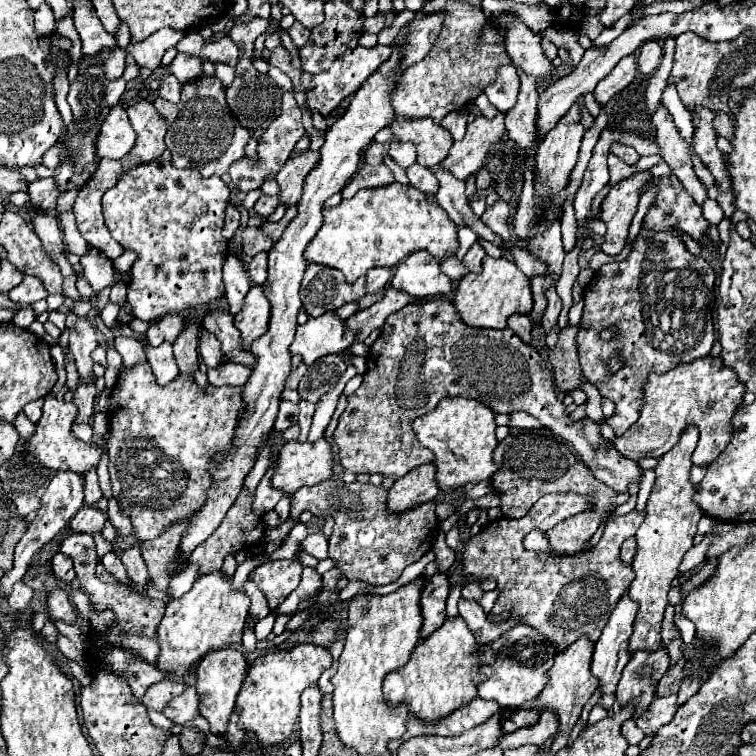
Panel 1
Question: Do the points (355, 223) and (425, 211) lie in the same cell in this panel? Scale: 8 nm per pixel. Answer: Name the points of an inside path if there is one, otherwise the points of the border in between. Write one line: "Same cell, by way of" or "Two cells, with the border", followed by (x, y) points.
Same cell, by way of (385, 232), (400, 225)

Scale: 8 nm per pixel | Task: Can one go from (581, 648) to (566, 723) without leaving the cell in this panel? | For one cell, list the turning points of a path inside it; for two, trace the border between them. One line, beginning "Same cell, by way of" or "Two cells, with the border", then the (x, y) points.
Same cell, by way of (559, 684)

